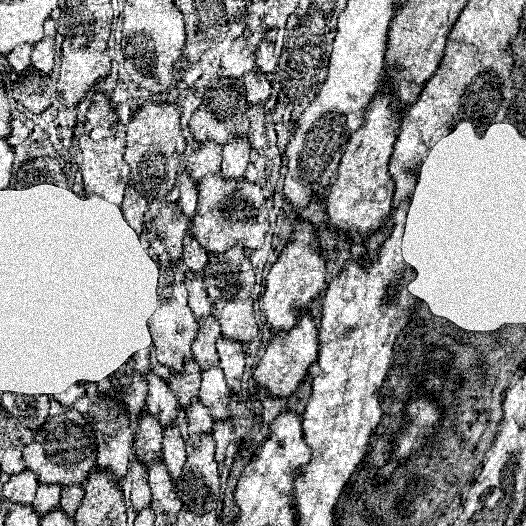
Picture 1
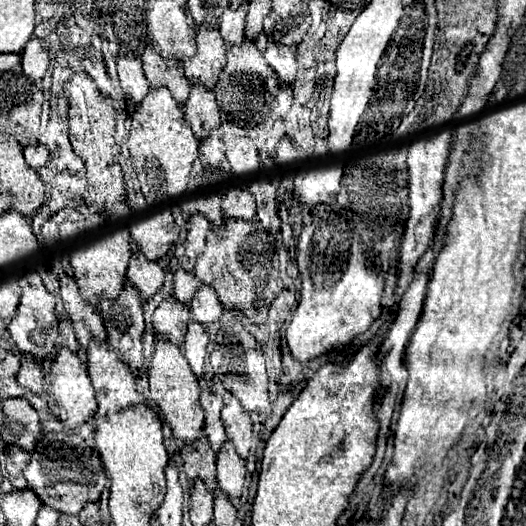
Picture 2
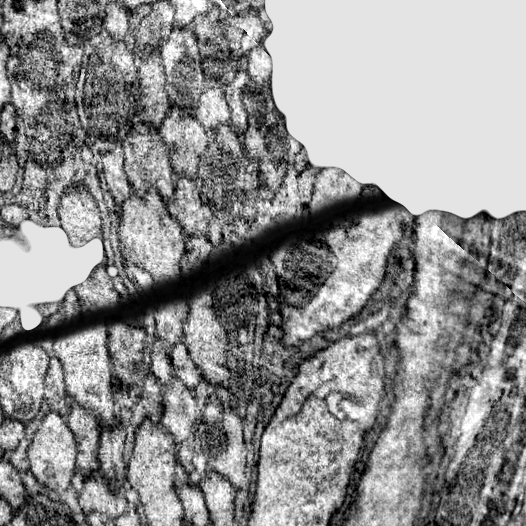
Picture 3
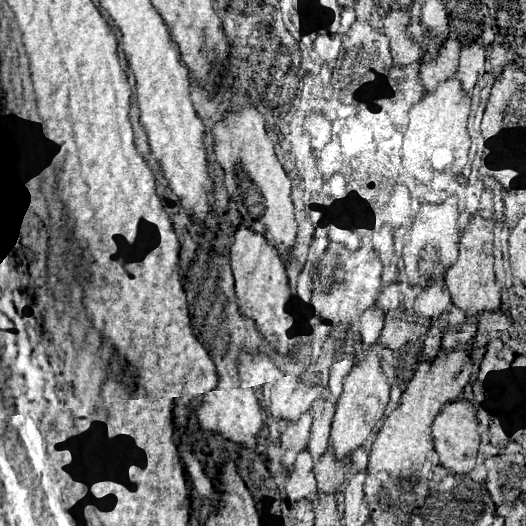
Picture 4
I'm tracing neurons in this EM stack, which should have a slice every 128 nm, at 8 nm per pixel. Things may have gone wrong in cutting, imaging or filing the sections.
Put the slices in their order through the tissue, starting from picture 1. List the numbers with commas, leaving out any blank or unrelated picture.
1, 4, 2, 3

